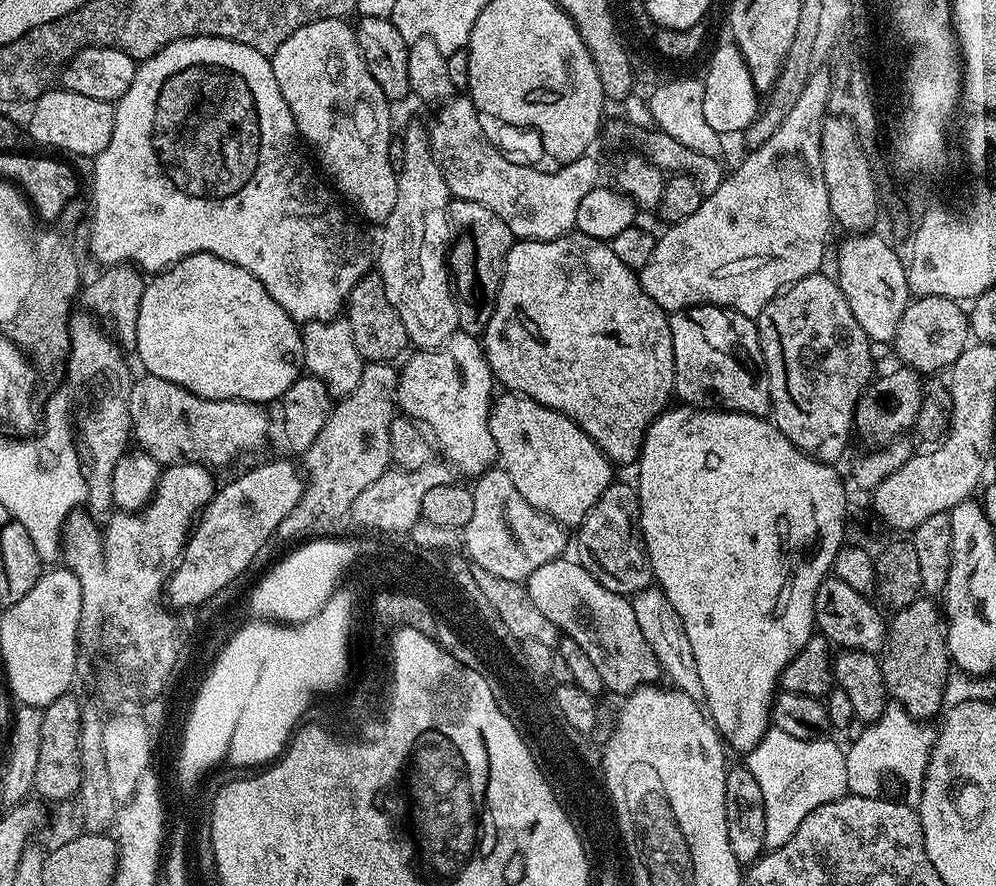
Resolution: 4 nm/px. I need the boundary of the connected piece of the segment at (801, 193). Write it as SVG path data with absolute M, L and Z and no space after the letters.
M817 70L813 73L809 81L806 82L805 90L799 95L794 110L786 115L786 120L767 139L766 143L749 151L747 153L748 157L733 172L731 169L725 175L724 180L718 186L718 190L714 190L714 194L703 197L701 205L698 206L698 210L694 211L694 214L690 214L686 219L676 223L669 223L665 227L665 232L662 234L660 232L656 236L656 245L650 260L646 262L644 268L639 270L638 275L640 285L646 290L646 294L650 294L650 298L654 298L654 302L658 302L658 306L663 308L665 312L671 314L698 304L717 304L720 308L730 308L733 312L741 312L744 316L759 318L762 310L766 310L766 306L771 300L780 295L784 289L802 278L817 275L823 269L820 267L824 264L824 251L828 248L828 231L834 228L834 221L830 210L830 198L826 194L826 182L820 176L818 165L820 163L820 125L828 112L828 99L830 98L831 89L832 78L827 71Z

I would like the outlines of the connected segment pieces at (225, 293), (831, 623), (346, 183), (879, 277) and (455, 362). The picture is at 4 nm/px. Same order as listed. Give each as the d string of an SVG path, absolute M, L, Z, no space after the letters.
M199 252L186 257L185 260L179 260L176 264L165 268L163 272L155 273L145 283L142 302L138 310L134 355L140 359L140 364L144 367L143 371L147 375L166 378L166 382L174 382L185 388L187 392L201 396L204 400L248 400L252 404L261 406L267 405L267 400L279 401L280 397L286 394L286 390L290 390L290 386L294 386L294 382L302 375L304 368L302 338L297 321L292 320L290 314L286 314L286 310L282 310L282 306L278 306L278 302L274 302L274 298L270 298L266 286L262 286L262 282L258 282L258 278L254 278L254 274L242 270L242 266L238 266L234 262L226 262L209 252Z
M835 574L825 576L814 598L814 614L819 635L825 636L840 650L879 653L888 635L888 625L886 616L883 616L885 613L875 603L872 605L872 602L869 597L858 594L858 590L850 590L850 586L846 586L846 582L842 582Z
M347 19L310 22L306 26L302 26L302 30L294 30L294 34L290 34L290 38L286 38L286 42L282 42L282 46L278 46L278 50L271 53L270 59L274 70L274 78L278 78L278 88L282 90L282 98L286 98L286 106L290 106L290 114L294 114L296 131L307 143L308 140L312 143L312 148L316 151L317 156L315 156L315 159L318 164L318 159L320 159L321 165L319 164L319 167L321 169L324 167L332 175L333 181L331 180L331 183L334 185L335 191L349 205L352 203L366 219L383 222L390 218L390 210L394 210L394 202L398 198L398 182L396 181L397 173L394 171L394 160L392 164L392 112L388 109L391 107L386 94L382 94L382 86L378 86L378 82L374 82L374 74L370 74L370 70L362 58L362 50L356 41L353 25L348 23Z
M848 234L843 237L845 240L836 252L835 275L850 306L850 314L858 318L858 326L862 326L869 341L879 345L887 340L888 343L895 341L898 322L902 322L902 314L910 303L910 293L908 269L902 256L882 237L872 235L876 234Z
M459 330L447 343L437 349L421 349L407 357L408 362L401 367L399 385L396 387L397 407L412 417L417 423L429 426L431 435L444 454L443 459L451 464L457 473L465 472L469 478L475 478L488 471L497 463L497 443L490 432L489 414L494 402L495 376L485 358L481 341Z

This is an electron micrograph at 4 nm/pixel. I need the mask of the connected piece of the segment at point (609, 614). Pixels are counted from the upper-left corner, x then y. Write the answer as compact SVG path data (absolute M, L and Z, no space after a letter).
M561 558L546 562L546 566L538 566L538 570L528 576L526 587L530 602L534 602L534 606L538 606L538 610L542 610L542 614L546 614L546 618L550 618L550 622L554 622L554 626L558 626L564 636L574 638L574 642L578 642L578 646L582 646L582 650L590 654L590 662L598 666L598 674L602 674L602 682L609 693L627 694L646 684L656 684L658 678L661 679L660 664L642 636L637 619L634 618L631 599L606 590L606 586L602 586L602 582L594 579L575 559Z

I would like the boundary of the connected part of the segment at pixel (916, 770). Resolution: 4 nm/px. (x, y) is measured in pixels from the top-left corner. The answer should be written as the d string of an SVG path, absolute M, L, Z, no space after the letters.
M889 706L882 714L882 718L878 718L872 724L867 725L863 729L864 733L846 748L846 782L848 783L848 791L854 796L880 796L882 790L880 787L884 784L884 778L890 774L894 776L908 791L907 799L912 802L919 801L920 791L924 785L924 775L926 774L926 766L930 762L930 754L932 747L936 745L935 727L931 728L931 723L915 720L905 708L899 706Z

